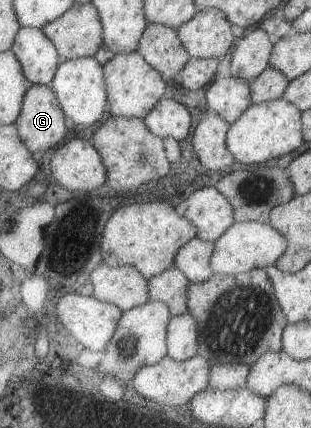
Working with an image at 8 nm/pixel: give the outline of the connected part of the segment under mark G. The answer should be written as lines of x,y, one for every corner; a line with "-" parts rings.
34,85
26,95
16,125
21,141
35,154
50,149
54,152
54,147
68,135
70,123
51,87

